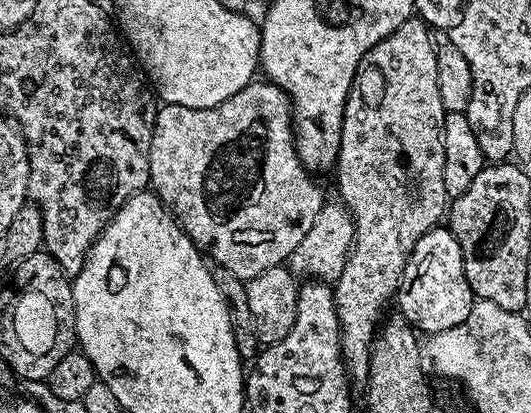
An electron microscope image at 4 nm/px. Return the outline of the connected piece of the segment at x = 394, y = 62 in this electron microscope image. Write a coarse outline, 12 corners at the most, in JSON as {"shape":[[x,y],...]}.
{"shape":[[397,25],[347,94],[335,280],[343,364],[449,207],[431,31]]}

